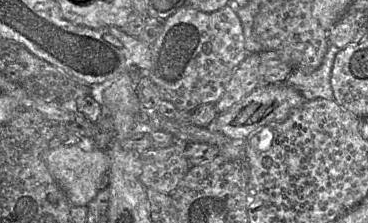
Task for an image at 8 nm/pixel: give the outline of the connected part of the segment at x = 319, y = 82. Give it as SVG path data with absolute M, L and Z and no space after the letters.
M329 44L321 65L311 73L305 73L294 68L285 83L298 90L304 99L317 98L333 99L333 91L330 84L331 71L339 48Z

